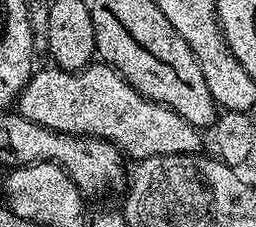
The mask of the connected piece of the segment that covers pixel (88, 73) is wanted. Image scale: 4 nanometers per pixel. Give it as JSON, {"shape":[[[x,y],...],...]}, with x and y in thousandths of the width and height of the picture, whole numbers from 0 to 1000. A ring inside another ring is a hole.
{"shape":[[[359,273],[336,300],[293,313],[195,291],[133,322],[105,374],[78,405],[66,445],[66,489],[113,537],[156,546],[164,564],[188,564],[211,581],[250,581],[273,599],[371,599],[387,617],[422,617],[449,634],[469,674],[500,692],[527,687],[543,705],[574,705],[590,687],[723,683],[730,674],[773,674],[793,634],[781,586],[750,546],[723,537],[676,485],[660,485],[637,458],[594,441],[570,441],[500,361],[473,322],[430,300],[398,273]]]}

